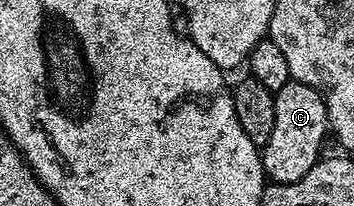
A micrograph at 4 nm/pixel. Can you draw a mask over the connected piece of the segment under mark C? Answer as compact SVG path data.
M291 81L284 89L274 92L276 105L276 126L272 137L265 147L261 148L262 169L267 180L275 183L300 181L312 165L316 165L323 154L322 142L328 139L328 120L326 118L326 101L321 91L309 87L307 83Z

